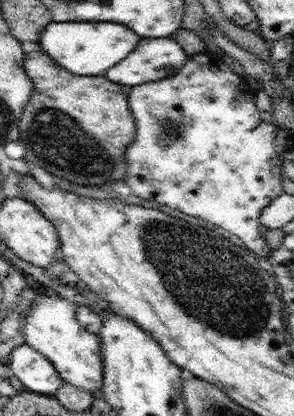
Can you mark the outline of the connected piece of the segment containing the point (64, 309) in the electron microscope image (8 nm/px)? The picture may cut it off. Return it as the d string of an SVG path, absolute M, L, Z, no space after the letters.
M54 293L36 295L29 307L22 333L24 341L47 358L64 382L86 389L95 395L100 394L104 381L103 359L100 354L100 337L90 333L78 323L76 304L68 302Z

